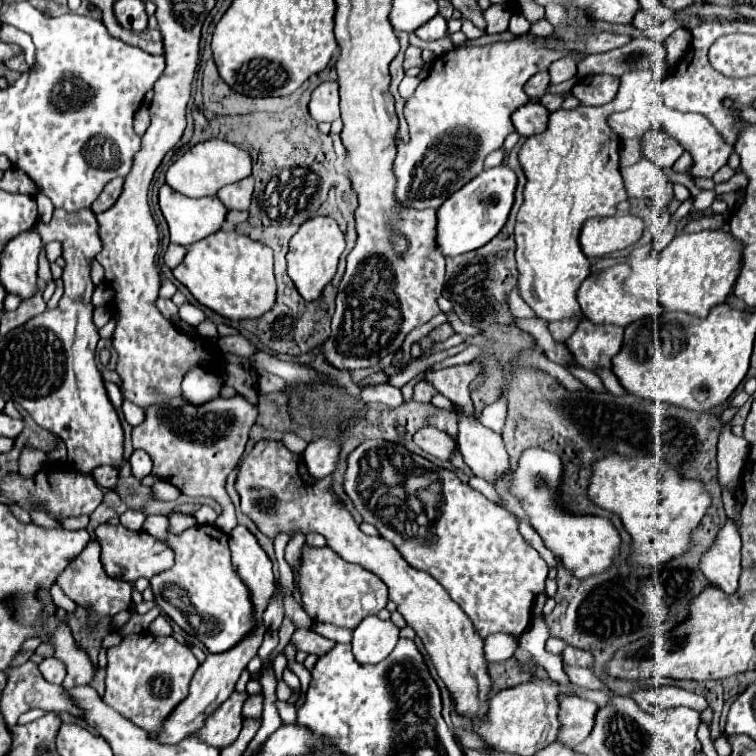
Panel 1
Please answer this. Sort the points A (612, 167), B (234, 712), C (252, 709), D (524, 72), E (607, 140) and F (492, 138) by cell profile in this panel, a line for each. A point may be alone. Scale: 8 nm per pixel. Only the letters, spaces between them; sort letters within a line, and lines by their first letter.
A E
B
C
D F

